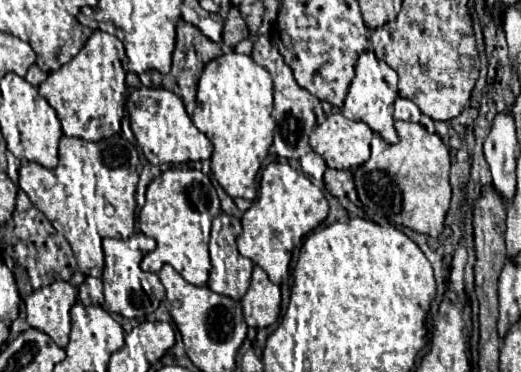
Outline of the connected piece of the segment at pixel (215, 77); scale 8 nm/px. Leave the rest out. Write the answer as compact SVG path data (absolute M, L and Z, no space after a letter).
M227 50L205 66L197 86L197 108L191 118L193 124L213 142L211 172L231 198L255 200L257 196L255 176L269 152L277 128L271 110L271 76L265 68L255 64L251 56Z

